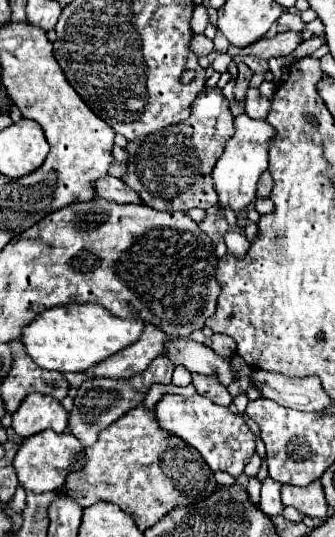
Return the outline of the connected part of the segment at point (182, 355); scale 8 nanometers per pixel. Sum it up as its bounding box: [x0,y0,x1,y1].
[165,339,233,385]

